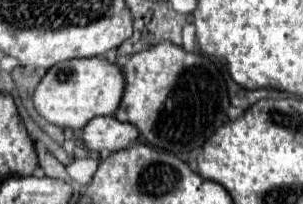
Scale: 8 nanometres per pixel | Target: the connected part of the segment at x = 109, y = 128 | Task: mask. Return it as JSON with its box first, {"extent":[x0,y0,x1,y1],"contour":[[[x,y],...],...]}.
{"extent":[83,117,139,151],"contour":[[[95,117],[87,123],[83,131],[83,141],[91,151],[103,151],[109,149],[121,151],[129,145],[133,145],[139,139],[139,131],[131,123],[121,123],[115,117]]]}

